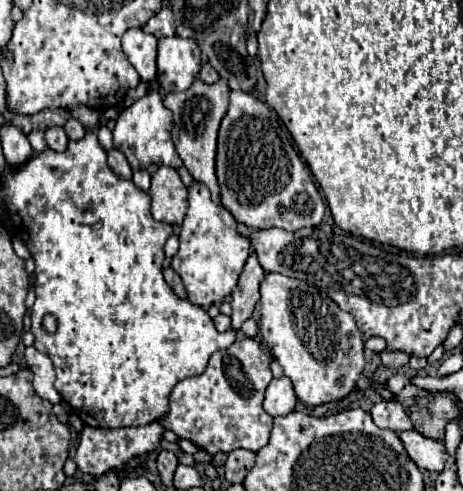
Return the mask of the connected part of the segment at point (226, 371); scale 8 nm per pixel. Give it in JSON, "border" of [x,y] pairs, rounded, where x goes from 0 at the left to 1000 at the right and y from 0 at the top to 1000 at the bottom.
{"border":[[[514,688],[497,709],[471,713],[467,721],[458,721],[449,749],[432,766],[402,770],[376,786],[367,807],[367,839],[354,855],[346,855],[346,864],[359,876],[380,880],[389,892],[402,892],[428,904],[428,912],[454,921],[458,929],[467,921],[492,925],[510,912],[557,921],[583,896],[583,876],[587,876],[587,847],[575,843],[566,831],[570,794],[587,778],[583,737],[587,737],[583,717],[566,713],[549,688]]]}

